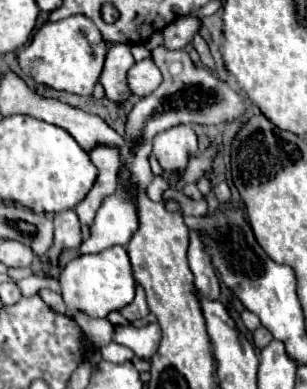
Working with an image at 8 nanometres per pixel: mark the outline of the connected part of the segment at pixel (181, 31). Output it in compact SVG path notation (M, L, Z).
M184 16L184 18L178 18L176 22L168 24L162 34L164 34L164 46L166 48L172 48L172 50L180 50L180 48L186 48L194 34L200 30L200 18L196 16Z

